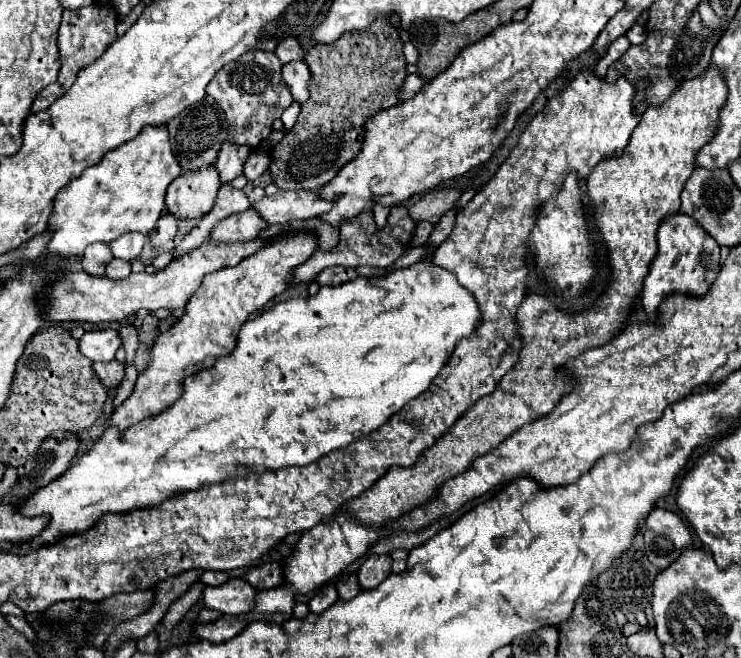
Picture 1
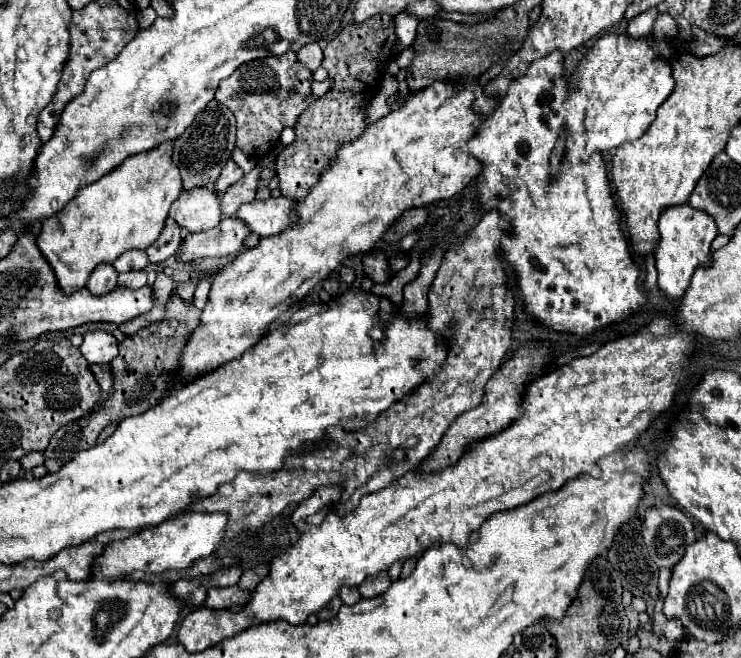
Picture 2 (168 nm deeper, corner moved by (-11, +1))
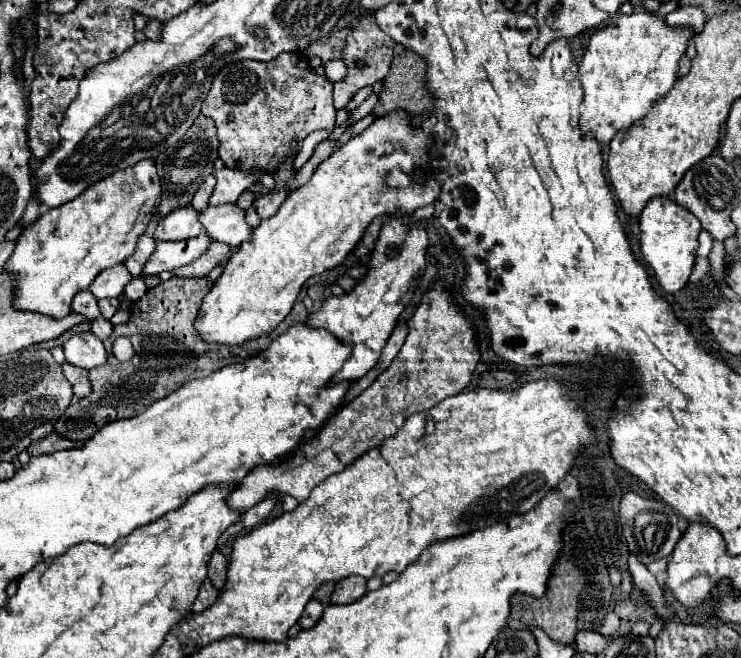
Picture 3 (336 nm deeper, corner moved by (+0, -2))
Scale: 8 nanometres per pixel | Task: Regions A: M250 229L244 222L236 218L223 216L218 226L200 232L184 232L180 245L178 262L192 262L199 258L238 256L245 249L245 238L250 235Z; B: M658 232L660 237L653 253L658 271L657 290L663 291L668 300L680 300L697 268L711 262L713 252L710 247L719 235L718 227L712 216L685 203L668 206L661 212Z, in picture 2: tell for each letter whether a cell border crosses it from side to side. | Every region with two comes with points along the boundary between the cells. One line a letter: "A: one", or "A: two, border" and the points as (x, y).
A: one
B: one

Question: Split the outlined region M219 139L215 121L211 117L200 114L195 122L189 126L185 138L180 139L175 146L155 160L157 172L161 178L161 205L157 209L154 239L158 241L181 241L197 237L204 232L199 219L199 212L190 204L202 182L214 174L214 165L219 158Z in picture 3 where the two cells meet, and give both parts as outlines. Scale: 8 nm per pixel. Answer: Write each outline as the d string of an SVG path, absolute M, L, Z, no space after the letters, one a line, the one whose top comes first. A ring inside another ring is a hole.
M200 114L189 126L185 138L180 139L175 146L169 148L155 160L157 172L161 178L162 190L161 205L157 209L155 221L168 215L177 207L186 207L191 204L202 182L214 174L213 163L219 158L218 148L219 139L215 121L212 121L211 117Z
M190 204L186 207L177 207L156 221L154 239L158 241L181 241L197 237L204 232L203 224L199 219L199 212Z

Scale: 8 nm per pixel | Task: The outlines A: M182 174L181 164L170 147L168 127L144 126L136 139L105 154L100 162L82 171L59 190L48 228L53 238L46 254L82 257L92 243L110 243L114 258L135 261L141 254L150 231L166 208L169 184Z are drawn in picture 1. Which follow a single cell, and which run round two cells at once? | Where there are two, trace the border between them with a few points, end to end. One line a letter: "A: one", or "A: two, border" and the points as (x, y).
A: two, border (147, 235), (137, 230), (130, 230), (115, 238), (111, 243)

